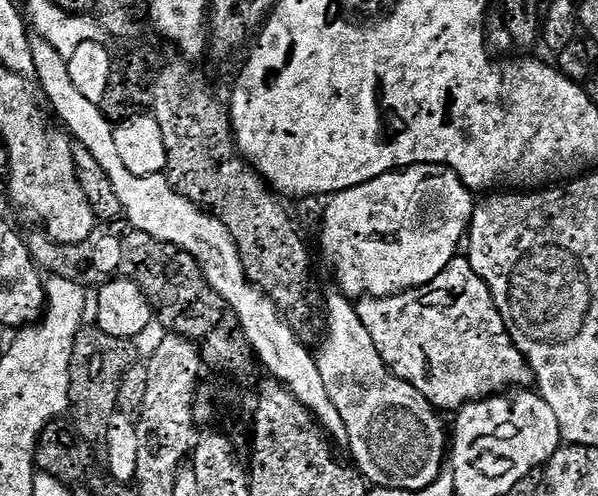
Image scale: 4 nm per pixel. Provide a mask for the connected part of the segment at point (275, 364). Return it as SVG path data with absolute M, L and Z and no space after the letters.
M39 36L32 38L32 51L36 69L35 81L40 82L39 93L42 98L44 93L43 101L52 105L53 112L60 117L59 125L98 160L99 167L109 176L114 192L121 200L121 208L127 221L134 228L158 240L174 244L194 256L210 288L214 288L214 292L218 292L218 296L222 296L222 300L226 300L226 304L230 304L230 308L238 316L242 332L246 332L246 340L252 345L252 353L256 355L257 363L263 369L265 366L272 373L269 375L283 384L316 417L329 438L340 444L347 443L346 424L342 424L342 416L338 416L338 408L334 408L334 400L330 400L330 392L326 392L326 384L322 384L315 353L304 347L307 345L280 315L280 309L248 279L230 232L226 232L226 228L213 214L207 214L178 194L164 174L134 176L130 173L126 164L122 164L118 157L112 135L113 123L108 121L97 103L86 100L86 96L78 92L74 80L70 80L68 59L62 57L46 39Z

